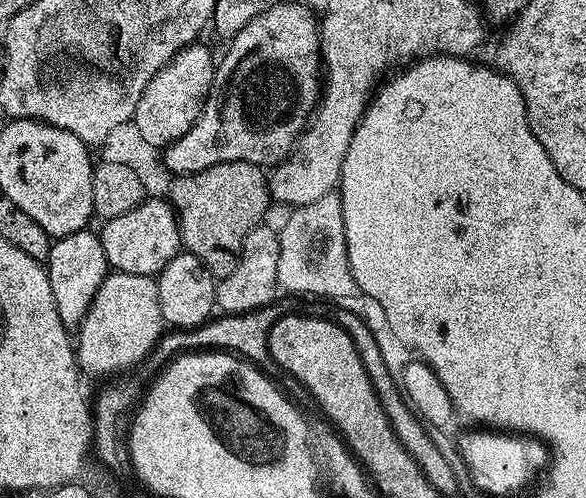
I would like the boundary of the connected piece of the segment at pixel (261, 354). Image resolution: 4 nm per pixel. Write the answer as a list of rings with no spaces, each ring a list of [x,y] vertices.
[[[282,298],[261,306],[252,312],[237,312],[234,314],[219,314],[200,324],[197,328],[186,330],[171,330],[160,336],[148,354],[147,359],[130,374],[120,375],[106,381],[103,389],[93,396],[93,419],[95,422],[95,439],[93,441],[93,456],[100,460],[111,471],[115,480],[132,479],[131,466],[131,430],[129,417],[138,409],[150,383],[171,363],[172,359],[188,350],[222,350],[232,353],[256,366],[272,363],[271,351],[267,343],[269,334],[282,316],[288,315],[289,308]]]

